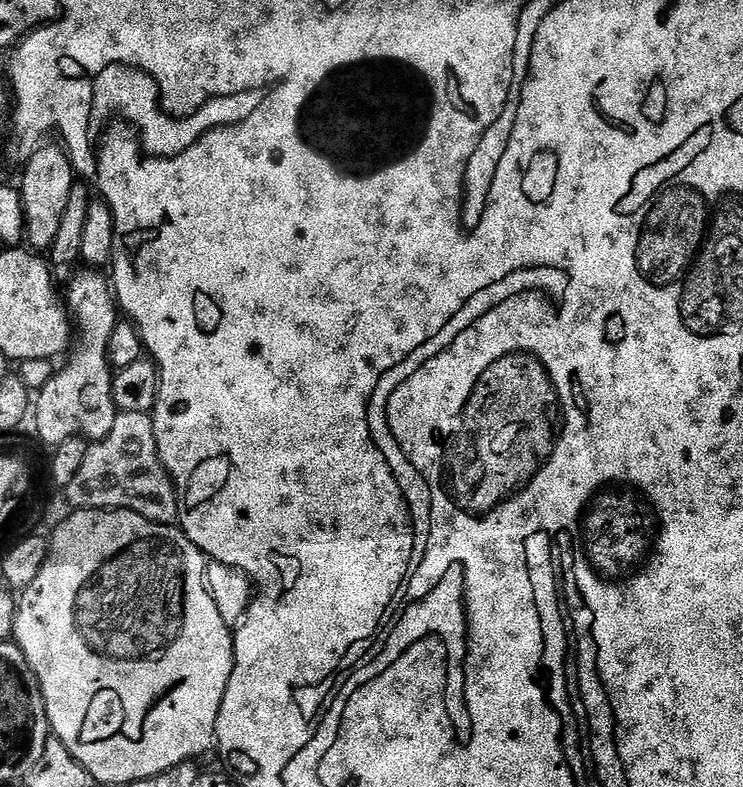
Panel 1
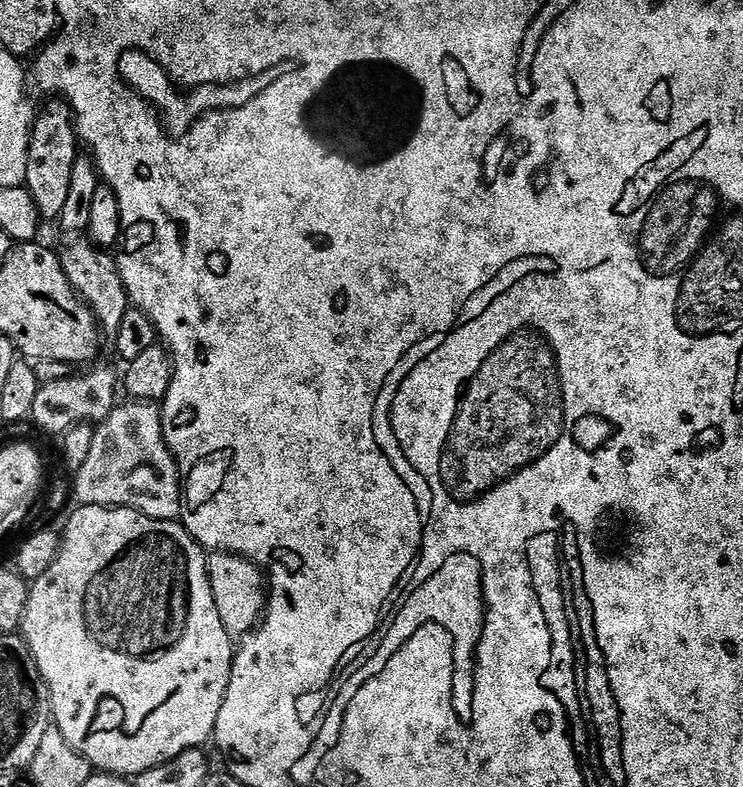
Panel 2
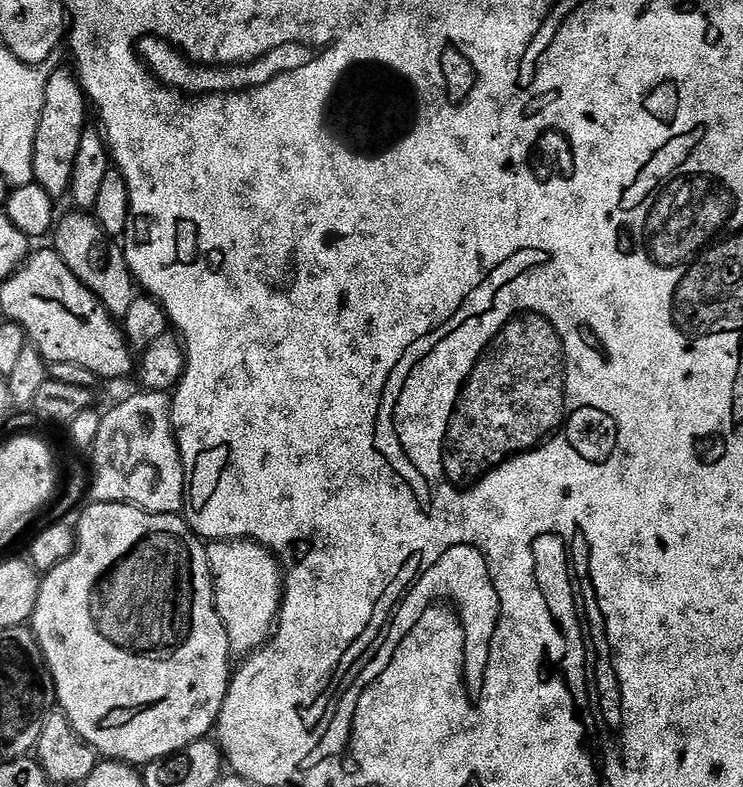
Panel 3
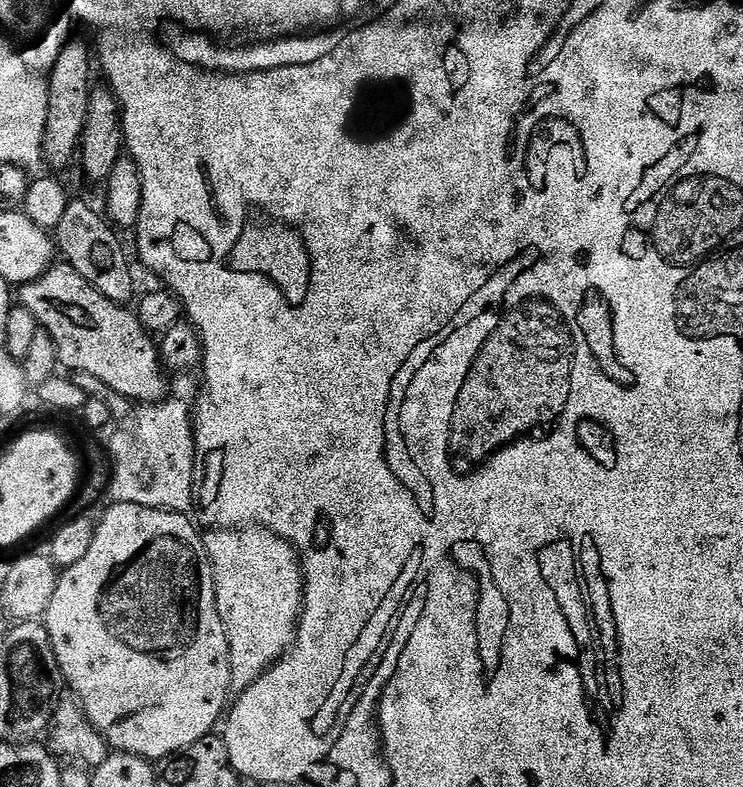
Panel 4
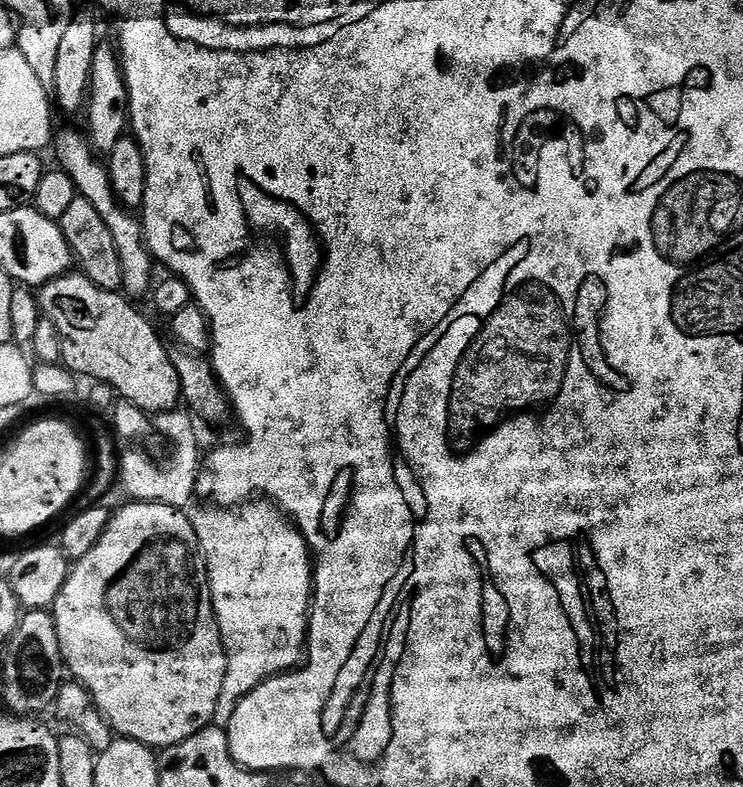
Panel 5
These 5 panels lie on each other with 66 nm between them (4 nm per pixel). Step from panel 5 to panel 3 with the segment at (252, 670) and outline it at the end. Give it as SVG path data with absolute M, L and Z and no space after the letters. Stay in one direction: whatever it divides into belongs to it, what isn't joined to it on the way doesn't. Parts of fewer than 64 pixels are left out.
M222 540L207 545L208 565L212 571L212 589L216 591L216 609L228 635L228 645L233 657L247 658L257 648L268 643L280 615L280 602L284 599L284 574L282 565L268 549L253 540Z

